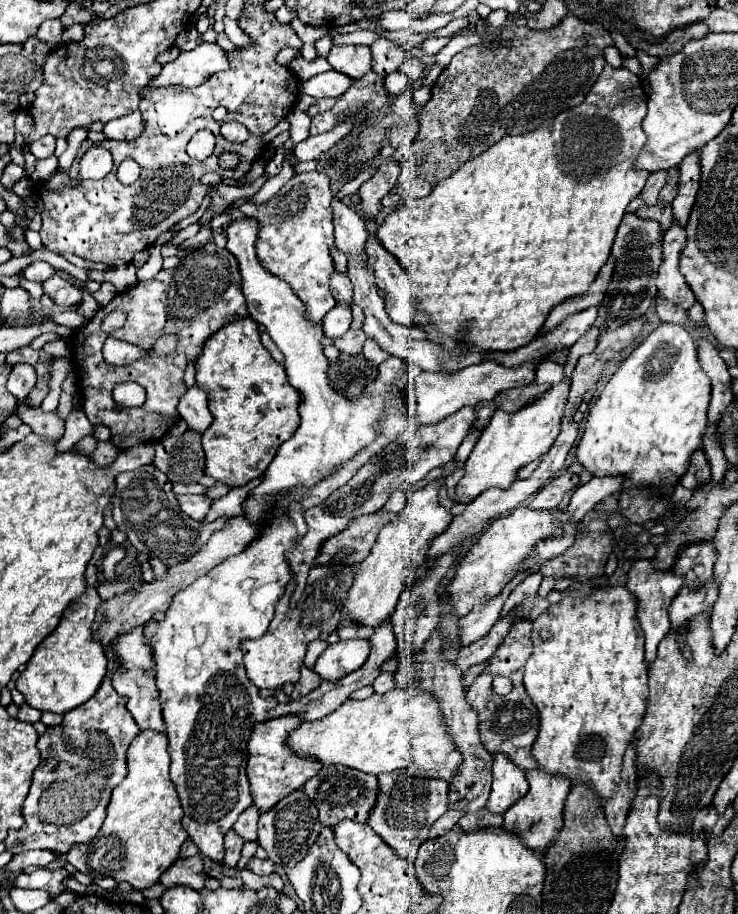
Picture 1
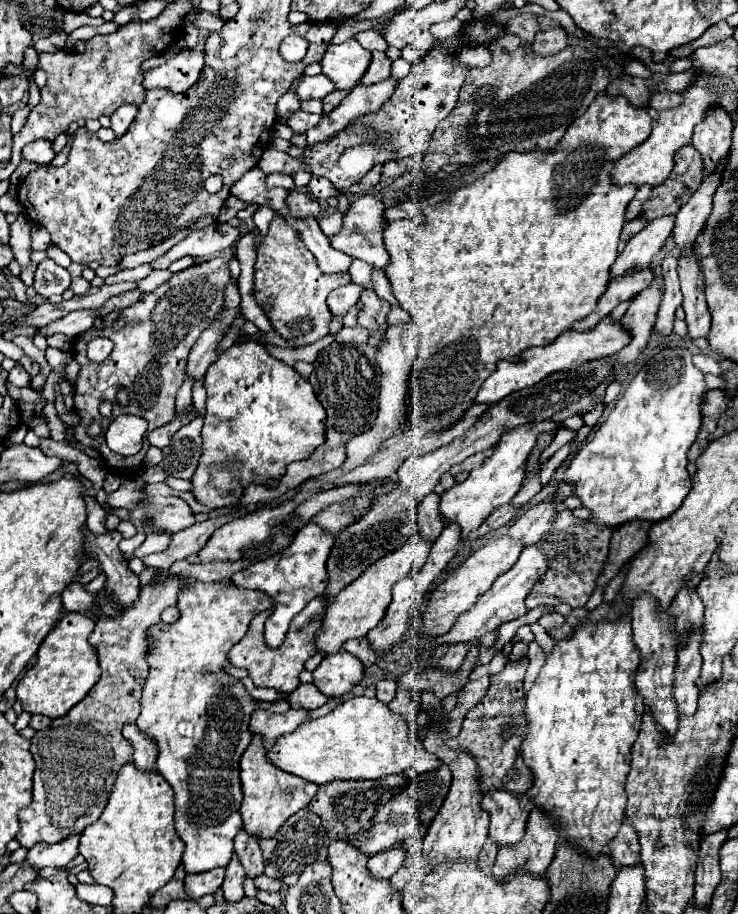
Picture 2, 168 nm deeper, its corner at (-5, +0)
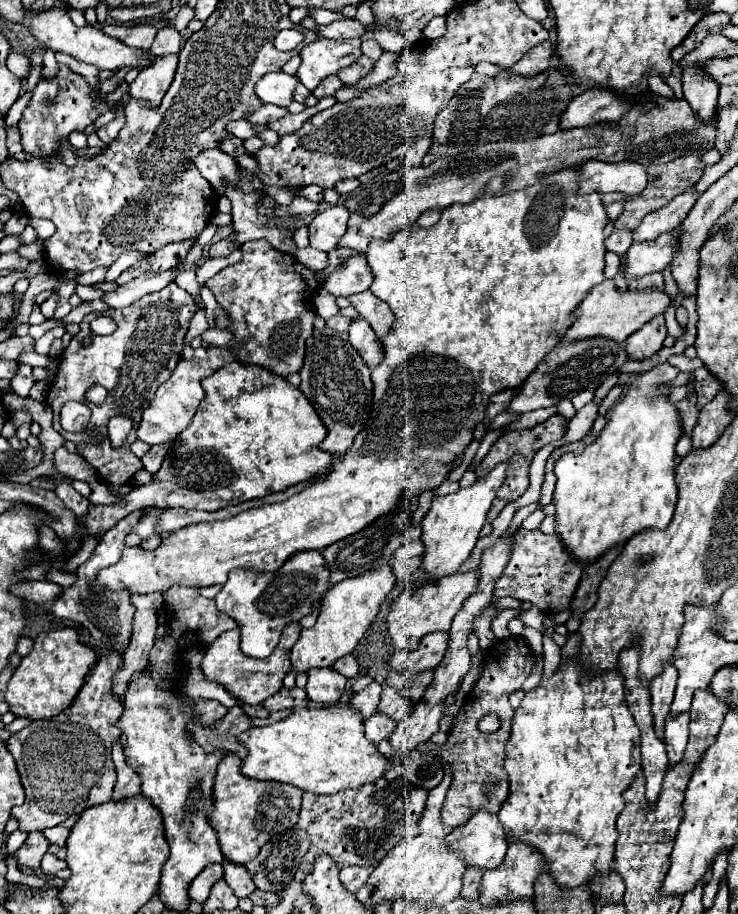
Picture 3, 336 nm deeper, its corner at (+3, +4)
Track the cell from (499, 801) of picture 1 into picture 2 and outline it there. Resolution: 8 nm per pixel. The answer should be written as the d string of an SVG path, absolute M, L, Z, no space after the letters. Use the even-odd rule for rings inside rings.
M504 790L488 792L480 806L490 816L490 838L492 842L500 846L512 846L522 840L528 810L532 810L532 800L528 800L526 806L522 806L524 796L516 796Z

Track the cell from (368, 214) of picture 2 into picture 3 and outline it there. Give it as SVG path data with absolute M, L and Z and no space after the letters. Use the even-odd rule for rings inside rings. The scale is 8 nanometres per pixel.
M336 204L318 212L314 220L308 224L310 246L322 252L336 250L340 236L344 236L348 228L348 218L350 218L350 212L344 204Z

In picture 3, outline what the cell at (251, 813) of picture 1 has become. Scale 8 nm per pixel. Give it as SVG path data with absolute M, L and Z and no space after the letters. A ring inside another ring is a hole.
M224 860L222 866L224 866L224 878L228 880L228 886L234 890L234 894L238 898L250 896L252 888L256 888L256 886L252 882L252 876L248 876L246 866L242 866L242 864L228 864L228 860Z

